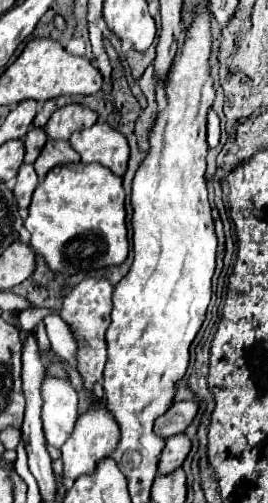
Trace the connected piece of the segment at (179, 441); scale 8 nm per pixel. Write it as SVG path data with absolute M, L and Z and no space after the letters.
M183 433L175 435L175 437L167 437L161 457L159 457L159 475L167 475L167 473L173 473L175 469L179 469L185 461L189 449L191 449L191 441Z

